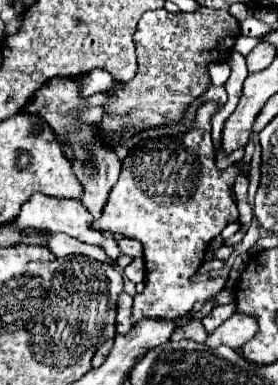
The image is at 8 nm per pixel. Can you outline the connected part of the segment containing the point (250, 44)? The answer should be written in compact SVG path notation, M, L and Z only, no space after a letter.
M240 35L236 37L233 50L239 52L244 57L246 57L254 48L254 46L258 44L258 42L260 42L261 40L262 40L262 36L261 37L245 37Z

